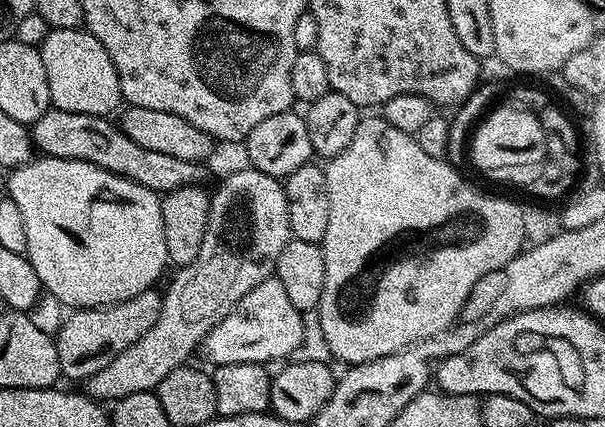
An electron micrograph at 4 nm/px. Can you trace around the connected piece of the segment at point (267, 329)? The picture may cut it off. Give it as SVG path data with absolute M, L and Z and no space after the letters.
M272 275L254 286L237 307L209 331L200 343L199 351L215 367L221 364L264 364L269 359L292 356L302 343L303 335L302 312L286 296L281 281Z

